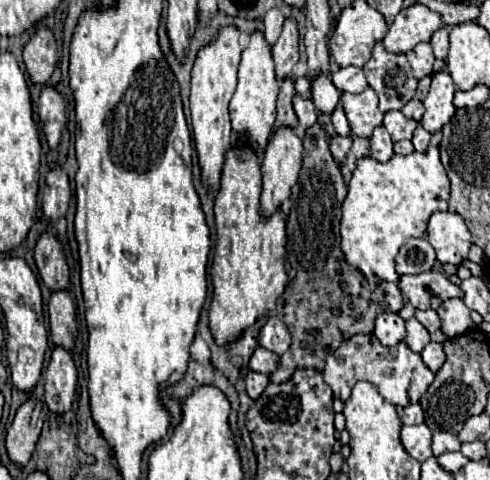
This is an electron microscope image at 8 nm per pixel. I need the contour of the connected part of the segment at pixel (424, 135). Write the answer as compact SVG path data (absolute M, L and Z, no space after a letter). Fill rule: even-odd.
M418 126L418 128L414 130L414 138L412 138L414 148L416 148L418 152L426 152L428 142L430 142L430 134L428 134L428 132L426 132L422 126Z

